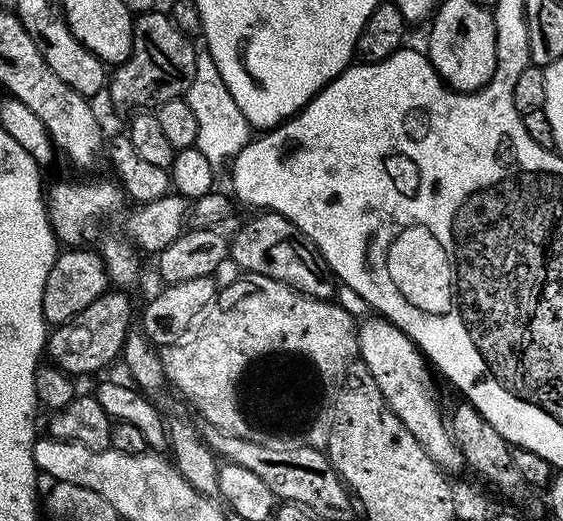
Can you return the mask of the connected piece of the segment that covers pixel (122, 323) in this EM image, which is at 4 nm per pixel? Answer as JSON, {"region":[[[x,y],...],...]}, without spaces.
{"region":[[[121,289],[106,290],[87,309],[83,309],[75,317],[71,317],[66,323],[56,324],[47,335],[47,359],[53,366],[58,367],[60,371],[65,371],[70,377],[77,375],[89,375],[92,371],[101,371],[113,358],[120,356],[125,350],[125,338],[131,334],[129,322],[134,322],[135,311],[133,315],[133,303],[128,299],[126,292]]]}

